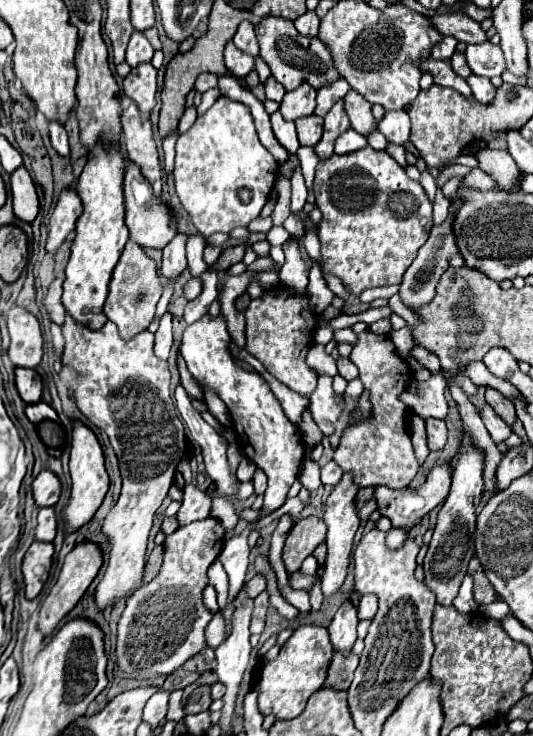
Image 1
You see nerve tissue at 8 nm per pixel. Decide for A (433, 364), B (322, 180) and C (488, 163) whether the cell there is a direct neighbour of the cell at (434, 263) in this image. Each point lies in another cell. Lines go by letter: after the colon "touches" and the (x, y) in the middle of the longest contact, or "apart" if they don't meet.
A: apart
B: touches (416, 254)
C: apart

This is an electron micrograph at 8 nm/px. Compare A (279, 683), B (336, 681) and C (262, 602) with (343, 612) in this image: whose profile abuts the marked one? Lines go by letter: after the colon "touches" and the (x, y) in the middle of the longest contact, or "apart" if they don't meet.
A: touches (329, 640)
B: touches (343, 652)
C: apart

